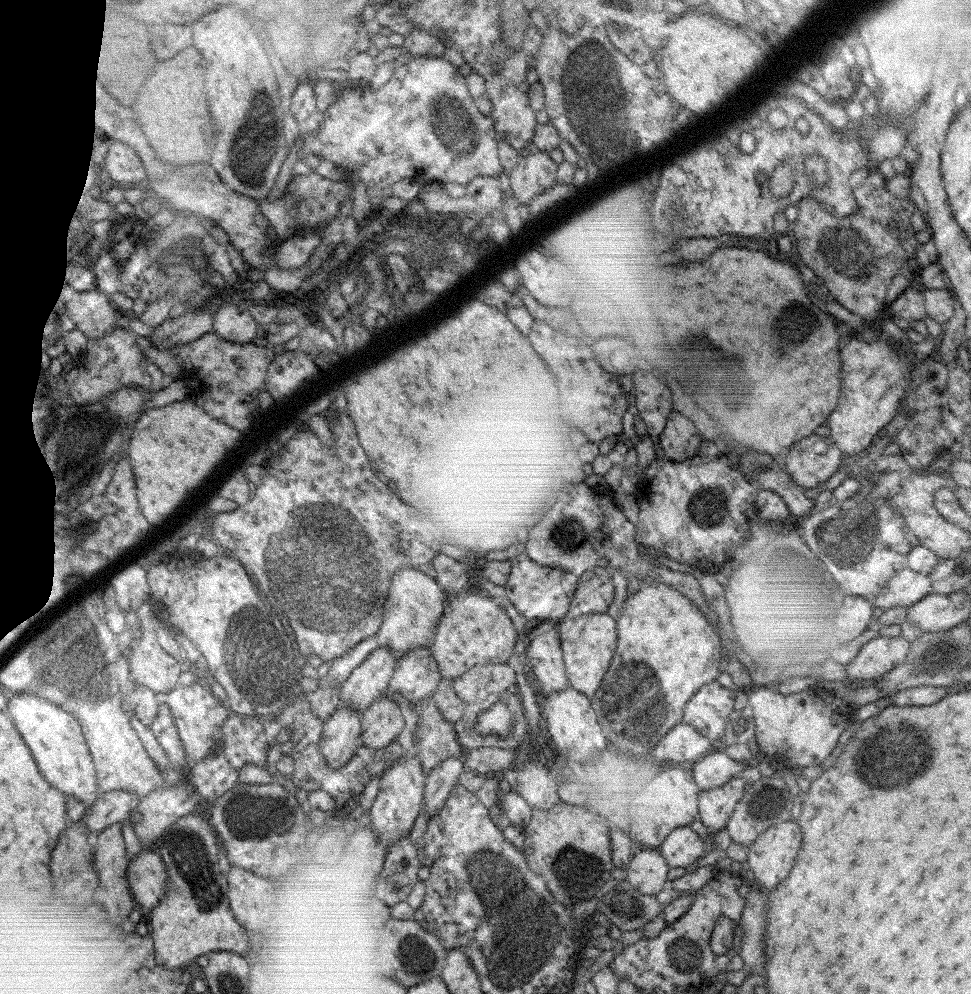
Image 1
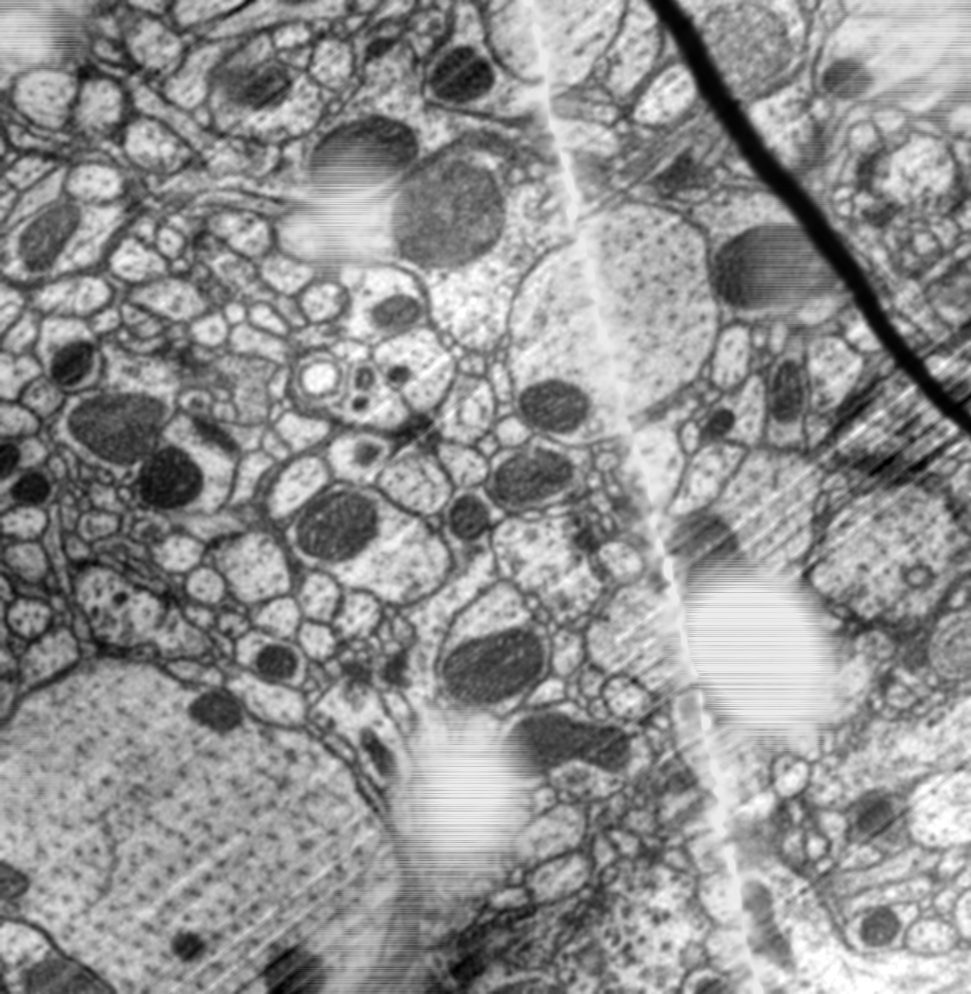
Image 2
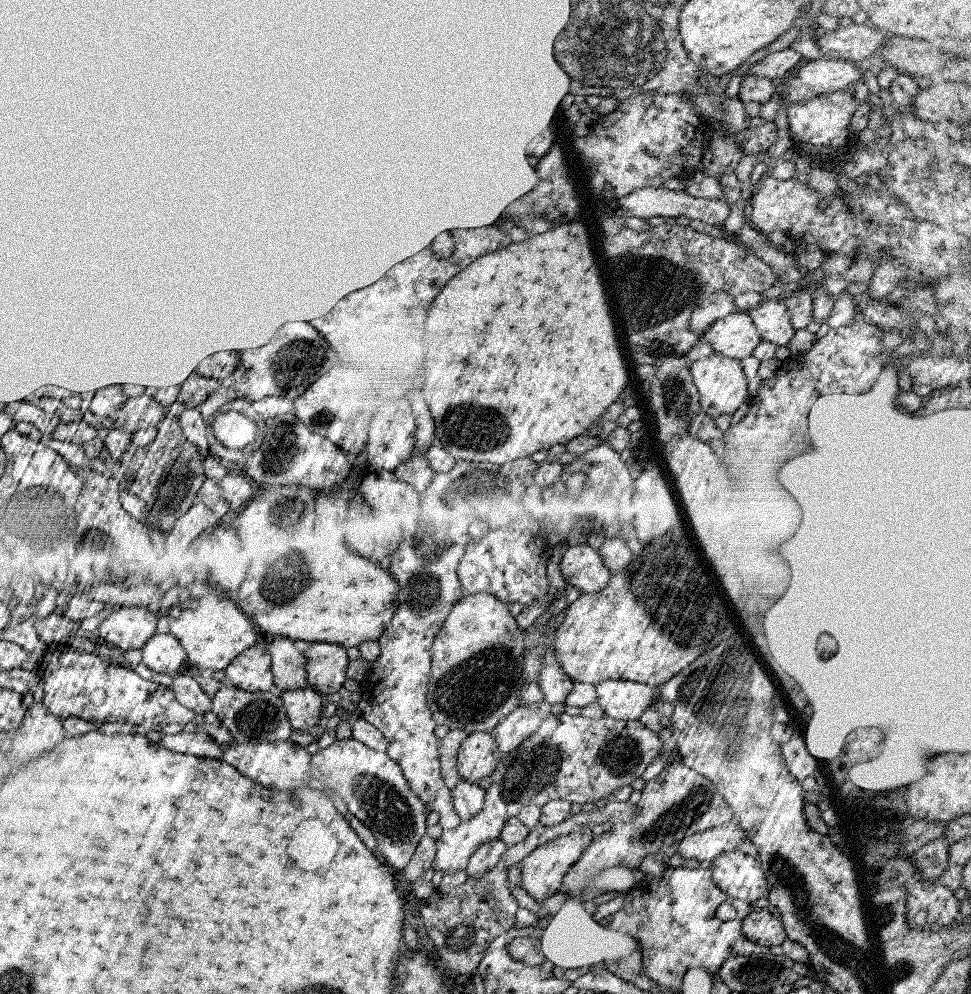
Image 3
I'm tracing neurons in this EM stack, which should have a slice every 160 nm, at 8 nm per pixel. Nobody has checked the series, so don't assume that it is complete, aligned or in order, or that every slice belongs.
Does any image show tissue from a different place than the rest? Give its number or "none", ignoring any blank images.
none

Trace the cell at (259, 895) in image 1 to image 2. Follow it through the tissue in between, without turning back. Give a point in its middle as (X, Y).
(89, 182)

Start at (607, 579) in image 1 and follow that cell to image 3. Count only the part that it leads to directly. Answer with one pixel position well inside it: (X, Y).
(394, 502)

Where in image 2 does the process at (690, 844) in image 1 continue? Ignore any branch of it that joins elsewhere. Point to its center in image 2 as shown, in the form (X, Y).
(205, 585)

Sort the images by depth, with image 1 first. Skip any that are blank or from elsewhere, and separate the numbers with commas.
1, 2, 3

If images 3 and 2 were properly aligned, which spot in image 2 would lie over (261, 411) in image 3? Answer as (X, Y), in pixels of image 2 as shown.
(345, 356)

